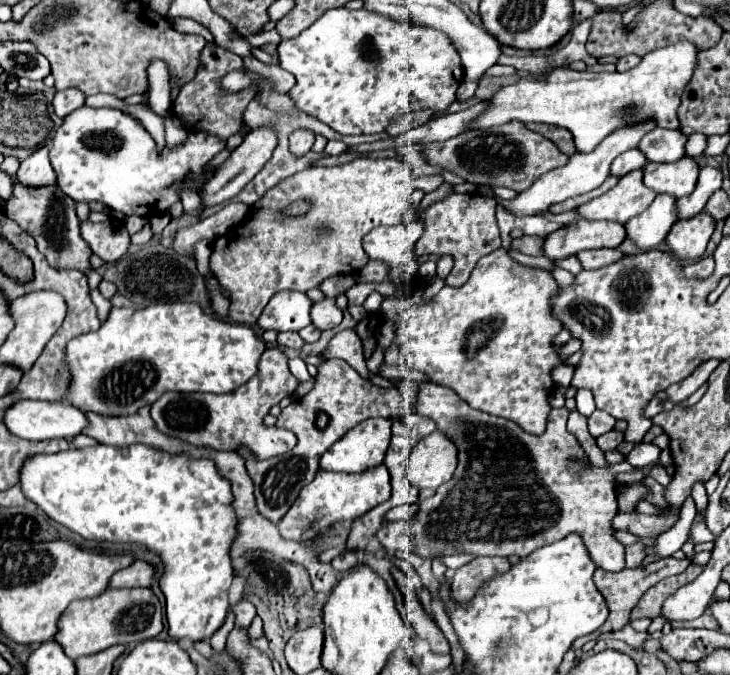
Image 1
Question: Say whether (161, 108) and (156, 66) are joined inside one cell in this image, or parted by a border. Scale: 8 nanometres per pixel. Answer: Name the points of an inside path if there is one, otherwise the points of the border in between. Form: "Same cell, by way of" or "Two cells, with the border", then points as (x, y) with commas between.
Same cell, by way of (157, 87)

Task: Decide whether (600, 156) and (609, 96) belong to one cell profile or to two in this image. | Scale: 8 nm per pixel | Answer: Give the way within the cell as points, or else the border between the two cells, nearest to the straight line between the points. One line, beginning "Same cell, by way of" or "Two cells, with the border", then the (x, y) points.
Two cells, with the border (575, 153), (591, 152), (604, 138), (607, 138), (607, 135), (624, 126), (633, 126), (646, 120), (653, 120), (657, 127)

